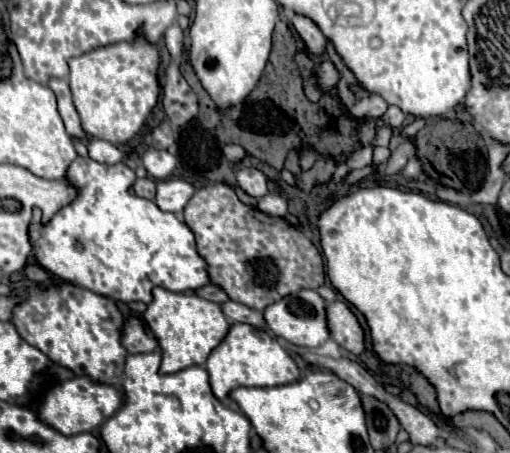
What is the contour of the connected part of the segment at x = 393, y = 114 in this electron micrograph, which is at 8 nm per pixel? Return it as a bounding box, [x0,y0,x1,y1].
[377,106,405,128]

